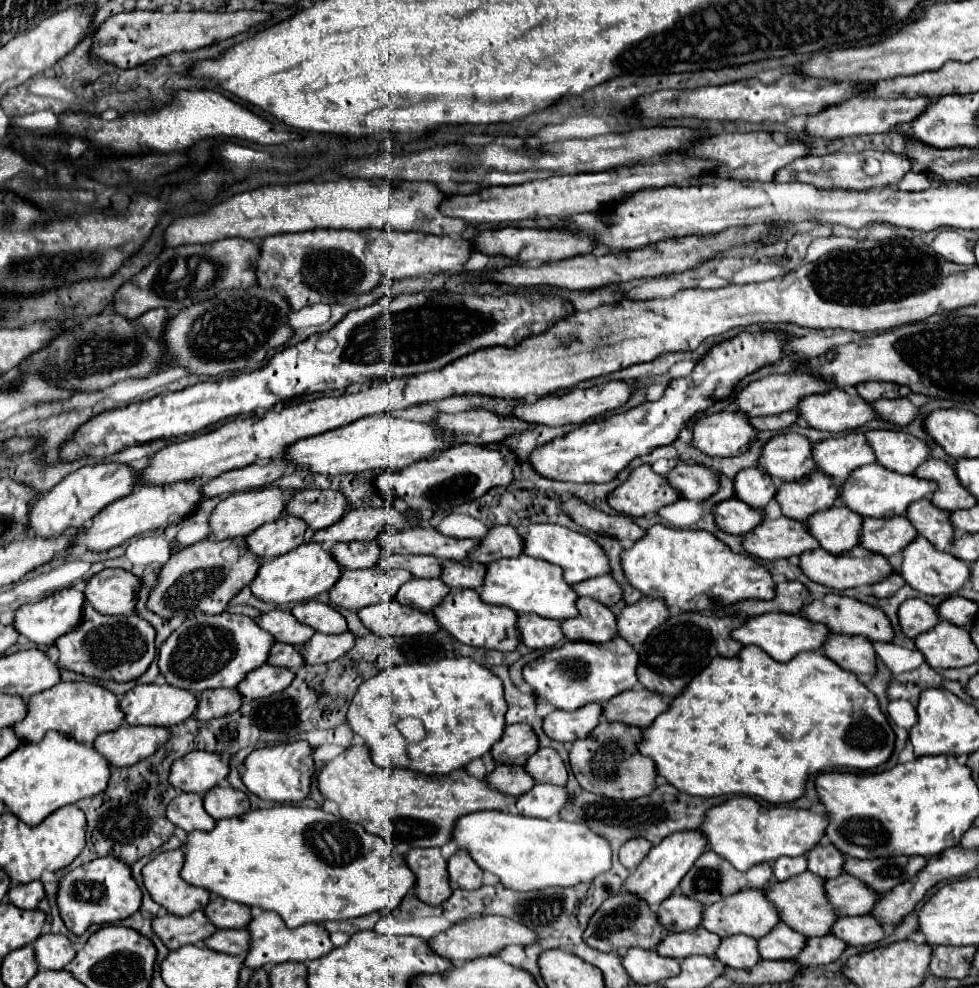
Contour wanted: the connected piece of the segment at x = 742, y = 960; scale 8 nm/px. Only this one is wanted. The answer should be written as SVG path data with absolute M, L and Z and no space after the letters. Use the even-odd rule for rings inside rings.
M751 936L723 938L715 956L729 968L745 968L747 970L747 968L753 968L761 958L755 944L757 944L757 940L751 940Z

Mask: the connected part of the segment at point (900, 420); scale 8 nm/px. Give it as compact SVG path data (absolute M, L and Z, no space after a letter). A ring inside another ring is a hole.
M899 398L899 400L877 400L873 402L873 408L879 418L889 420L899 426L911 424L919 416L919 406L915 406L909 398Z

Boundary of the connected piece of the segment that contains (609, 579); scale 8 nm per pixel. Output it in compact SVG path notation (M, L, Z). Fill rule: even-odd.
M611 574L599 576L599 578L591 578L591 580L585 580L581 584L575 584L573 590L579 596L595 598L595 600L607 604L607 606L613 606L613 604L623 600L623 588L617 584L617 580Z

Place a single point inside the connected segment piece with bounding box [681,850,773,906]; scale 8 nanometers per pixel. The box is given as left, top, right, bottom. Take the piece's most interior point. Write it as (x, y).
(711, 879)

